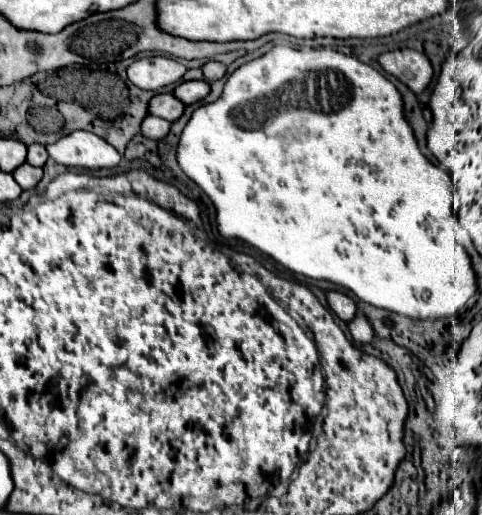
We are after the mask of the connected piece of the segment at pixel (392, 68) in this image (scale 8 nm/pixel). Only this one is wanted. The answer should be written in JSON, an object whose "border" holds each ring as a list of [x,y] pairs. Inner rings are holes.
{"border":[[[398,49],[390,53],[382,53],[378,57],[378,63],[386,73],[400,79],[416,95],[420,95],[428,87],[434,75],[430,59],[414,49]]]}

